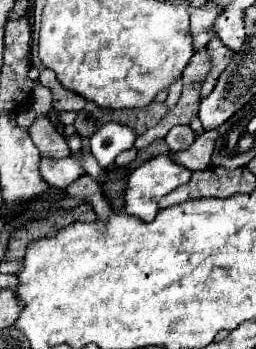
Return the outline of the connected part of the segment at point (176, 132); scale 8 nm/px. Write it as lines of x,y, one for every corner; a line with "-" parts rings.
174,126
164,140
168,142
168,146
170,146
172,152
180,152
180,150
190,148
192,142
194,142
194,138
196,138
196,134
192,132
190,126

